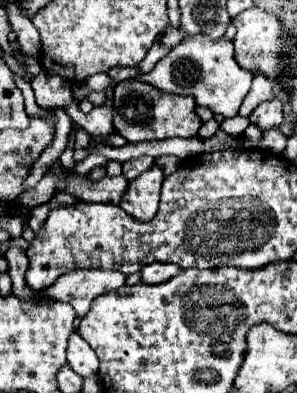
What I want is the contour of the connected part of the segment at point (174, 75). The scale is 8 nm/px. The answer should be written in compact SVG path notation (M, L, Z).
M202 36L184 38L164 58L158 60L152 72L142 76L146 84L152 84L162 92L194 96L196 106L210 108L214 114L220 114L224 118L234 118L238 114L240 104L252 84L252 74L248 74L236 64L234 44L226 36L218 40Z

